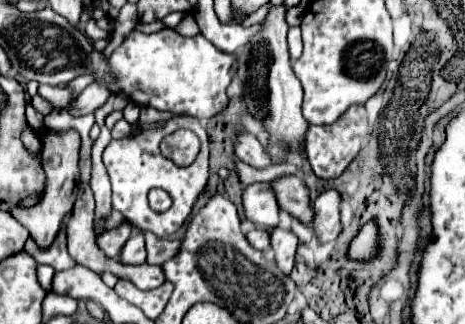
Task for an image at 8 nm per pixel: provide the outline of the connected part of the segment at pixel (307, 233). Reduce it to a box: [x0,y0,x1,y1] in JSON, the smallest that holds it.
[291,217,314,244]

